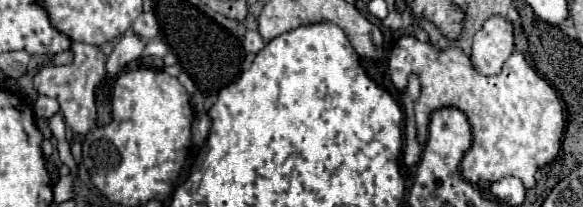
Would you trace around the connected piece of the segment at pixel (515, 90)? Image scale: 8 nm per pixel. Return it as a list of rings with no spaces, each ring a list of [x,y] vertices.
[[[404,35],[396,41],[392,47],[390,61],[388,61],[388,71],[390,78],[398,91],[404,91],[407,85],[408,77],[412,73],[418,75],[420,79],[420,97],[414,103],[414,113],[416,113],[416,139],[420,145],[426,143],[426,133],[428,133],[428,121],[432,111],[440,107],[458,107],[464,111],[464,115],[470,121],[472,133],[474,133],[474,147],[464,155],[462,159],[462,175],[470,183],[478,181],[495,182],[502,177],[520,177],[526,187],[534,185],[534,173],[542,167],[548,165],[556,159],[566,127],[564,119],[564,107],[554,91],[552,83],[546,81],[538,71],[534,71],[522,53],[514,51],[508,61],[504,63],[502,71],[496,77],[484,77],[474,71],[470,65],[470,59],[460,47],[448,47],[448,49],[438,49],[432,43],[418,41],[416,37]]]

